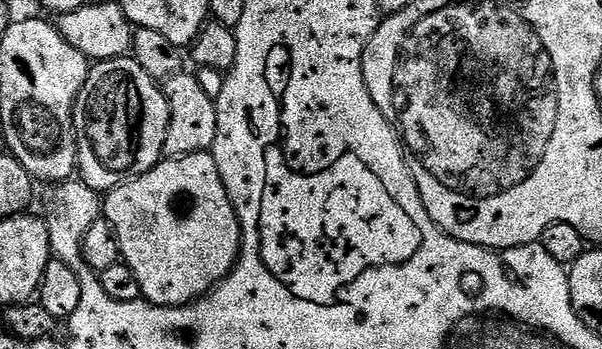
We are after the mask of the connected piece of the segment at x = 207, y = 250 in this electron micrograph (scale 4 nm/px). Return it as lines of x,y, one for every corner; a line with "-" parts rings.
209,151
162,158
146,175
116,187
104,199
103,217
115,229
122,260
135,273
146,303
157,307
184,307
192,303
222,282
241,254
241,223
223,185
223,177
219,177
219,165
215,165

